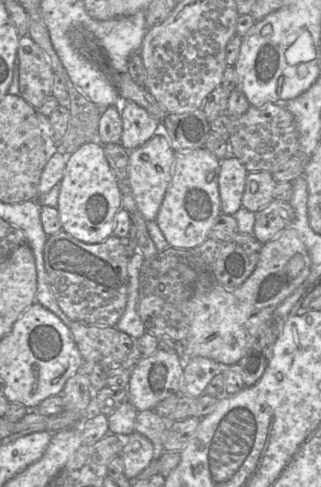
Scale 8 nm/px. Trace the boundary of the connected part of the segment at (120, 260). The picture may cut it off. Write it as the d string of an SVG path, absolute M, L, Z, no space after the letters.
M64 230L48 237L44 264L55 299L71 320L94 326L116 326L123 315L129 288L127 247L111 235L101 243L88 244Z

